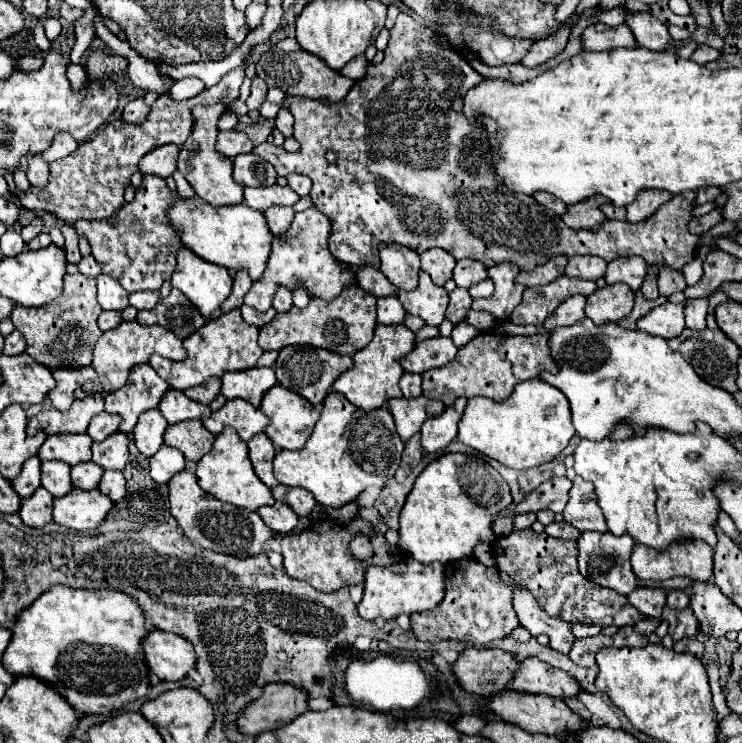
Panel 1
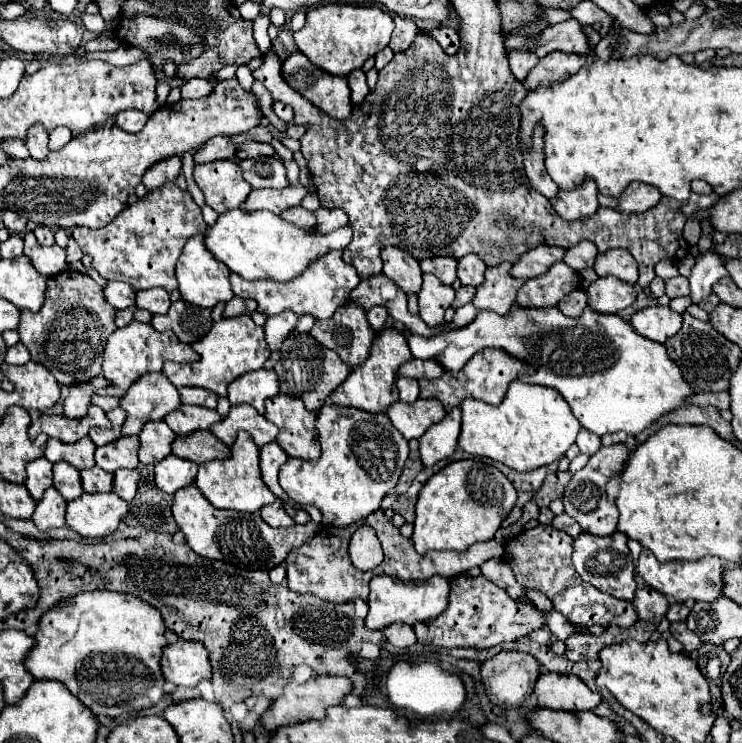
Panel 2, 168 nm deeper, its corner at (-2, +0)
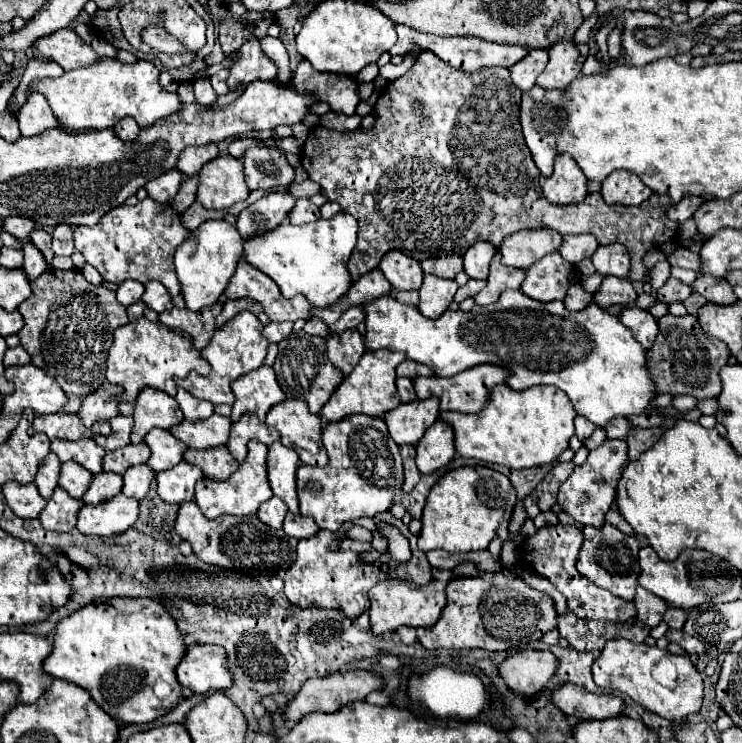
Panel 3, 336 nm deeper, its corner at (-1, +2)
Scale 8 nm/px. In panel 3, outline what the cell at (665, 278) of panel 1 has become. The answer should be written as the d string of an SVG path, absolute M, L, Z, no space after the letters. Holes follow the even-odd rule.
M669 277L667 283L657 291L657 299L663 303L675 303L675 301L685 301L691 295L691 287L685 285L683 281Z

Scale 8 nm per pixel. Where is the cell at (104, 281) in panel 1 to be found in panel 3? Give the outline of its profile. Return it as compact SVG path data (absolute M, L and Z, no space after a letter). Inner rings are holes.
M123 281L123 283L119 283L119 287L117 287L117 301L121 303L121 305L133 305L135 301L139 301L141 299L141 293L145 291L145 287L143 287L143 283L139 283L139 281Z

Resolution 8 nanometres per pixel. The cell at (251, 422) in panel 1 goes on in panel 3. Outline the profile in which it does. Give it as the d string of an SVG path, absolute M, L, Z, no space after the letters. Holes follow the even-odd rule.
M245 413L239 421L235 421L231 425L231 437L227 441L227 449L231 451L231 455L241 463L245 459L247 453L247 443L251 439L259 439L265 445L271 445L279 439L277 429L265 425L263 421L259 421L259 417L255 413Z

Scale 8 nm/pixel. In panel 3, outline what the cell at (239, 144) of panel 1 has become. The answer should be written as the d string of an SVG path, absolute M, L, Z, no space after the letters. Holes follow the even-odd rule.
M207 143L207 145L201 145L201 147L187 147L183 149L181 157L179 157L179 163L177 163L177 169L183 173L183 175L197 175L199 169L215 159L219 155L219 149L215 143Z

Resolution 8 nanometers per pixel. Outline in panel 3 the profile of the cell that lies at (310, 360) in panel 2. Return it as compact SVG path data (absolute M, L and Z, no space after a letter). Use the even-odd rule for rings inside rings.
M293 331L285 341L279 343L279 355L275 359L273 371L285 397L307 401L311 413L319 413L321 407L329 401L335 387L343 381L343 373L327 359L325 339L307 335L305 331Z

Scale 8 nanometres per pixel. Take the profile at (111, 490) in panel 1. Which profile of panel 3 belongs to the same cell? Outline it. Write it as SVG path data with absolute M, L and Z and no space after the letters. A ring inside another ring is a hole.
M133 465L125 471L123 475L123 489L121 493L133 499L143 499L149 491L151 479L153 479L153 471L147 465Z

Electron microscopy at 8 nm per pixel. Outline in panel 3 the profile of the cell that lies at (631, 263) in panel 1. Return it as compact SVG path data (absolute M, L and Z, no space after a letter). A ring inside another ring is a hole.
M611 243L611 245L599 245L597 251L591 257L597 273L601 275L615 275L625 279L629 275L629 253L625 245Z

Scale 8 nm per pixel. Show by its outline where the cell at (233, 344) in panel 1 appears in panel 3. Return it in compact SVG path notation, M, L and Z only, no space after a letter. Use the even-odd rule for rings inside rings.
M249 311L239 313L239 315L233 317L227 325L223 325L223 327L219 327L219 329L215 331L215 335L211 337L209 345L201 351L201 357L211 365L211 373L203 377L203 375L191 371L185 379L179 379L179 377L177 377L175 383L177 383L179 387L183 387L185 391L189 391L191 395L199 397L199 399L211 401L211 403L215 403L215 405L217 405L217 403L233 405L235 397L233 397L233 393L231 393L229 383L231 383L233 379L237 379L237 377L241 377L241 375L253 371L253 369L261 367L261 365L263 365L263 359L265 359L265 355L267 355L267 345L269 345L269 343L267 343L265 337L261 335L261 329L263 329L263 325L261 325L261 321L259 321L253 313L249 313Z

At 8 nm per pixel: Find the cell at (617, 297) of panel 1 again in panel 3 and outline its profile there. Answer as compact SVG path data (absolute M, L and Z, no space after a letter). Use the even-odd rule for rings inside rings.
M605 277L597 293L593 295L593 301L605 309L611 305L633 305L635 297L637 293L631 281L619 279L619 277Z

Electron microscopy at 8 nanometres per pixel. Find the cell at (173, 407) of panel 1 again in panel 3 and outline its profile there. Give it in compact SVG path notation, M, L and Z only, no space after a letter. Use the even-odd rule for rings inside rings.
M213 413L209 419L201 419L201 421L183 419L181 423L173 425L169 431L177 439L181 439L187 447L205 449L205 447L225 445L229 439L229 429L231 429L231 421L227 417Z

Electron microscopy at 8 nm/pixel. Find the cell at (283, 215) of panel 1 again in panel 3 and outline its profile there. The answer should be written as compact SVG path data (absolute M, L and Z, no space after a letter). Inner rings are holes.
M297 199L297 205L293 207L293 211L289 213L289 221L293 225L303 225L309 221L317 221L321 219L319 215L319 207L315 207L309 199Z

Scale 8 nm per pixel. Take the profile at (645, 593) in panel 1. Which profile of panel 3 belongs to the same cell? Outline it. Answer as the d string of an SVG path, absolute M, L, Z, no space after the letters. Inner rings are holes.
M637 587L637 595L635 595L633 603L637 607L637 617L649 627L657 627L667 609L667 603L661 601L661 597L657 597L641 587Z

